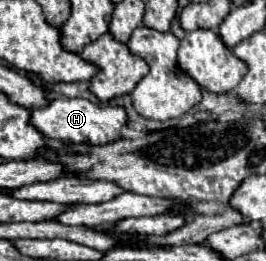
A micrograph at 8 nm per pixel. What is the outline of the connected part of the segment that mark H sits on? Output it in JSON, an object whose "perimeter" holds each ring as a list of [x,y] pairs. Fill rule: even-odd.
{"perimeter":[[[54,97],[44,107],[30,111],[30,125],[34,125],[34,129],[38,129],[48,139],[104,145],[120,137],[120,129],[126,125],[126,111],[122,107],[112,107],[112,105],[94,105],[88,99],[80,97],[76,99]]]}

